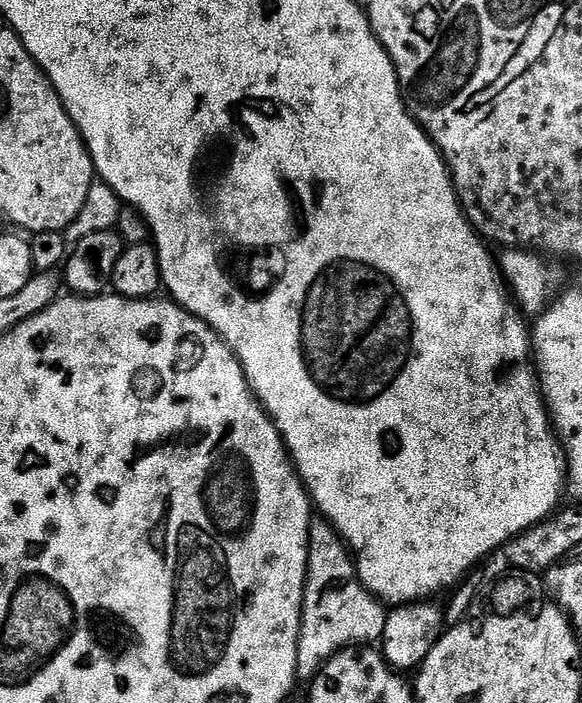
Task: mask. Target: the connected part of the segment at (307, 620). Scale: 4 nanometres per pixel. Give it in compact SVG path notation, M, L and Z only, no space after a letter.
M358 582L344 584L341 588L305 587L302 601L302 623L298 641L301 661L323 661L329 654L353 643L356 628L383 629L386 608L371 592L365 591Z

